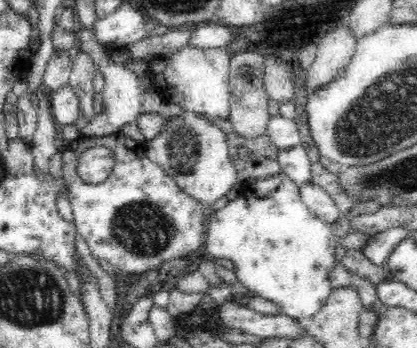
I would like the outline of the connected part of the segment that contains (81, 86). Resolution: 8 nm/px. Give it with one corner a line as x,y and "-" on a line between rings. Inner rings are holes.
82,49
72,63
72,72
69,85
79,96
80,114
75,126
80,131
95,116
93,111
93,100
97,96
94,92
93,79
97,72
94,61

